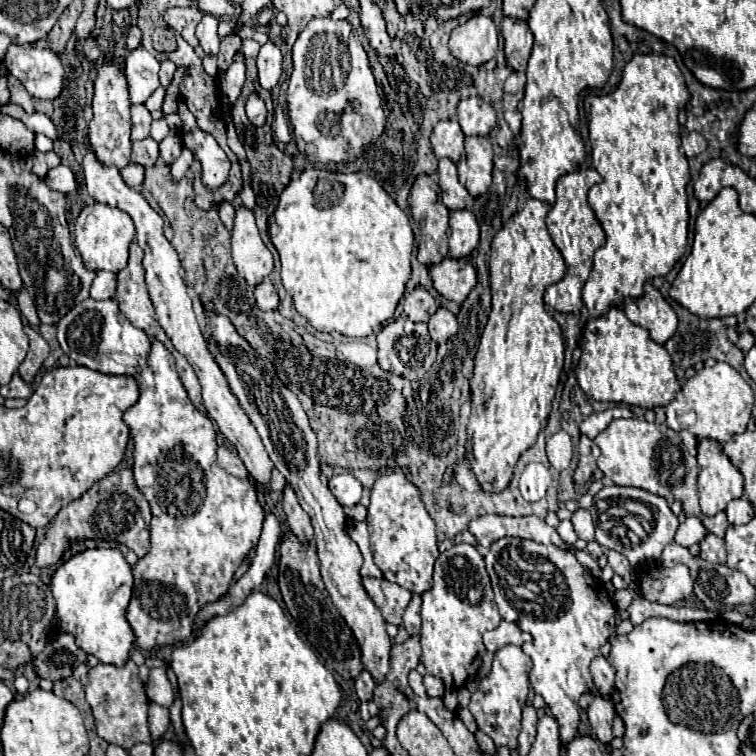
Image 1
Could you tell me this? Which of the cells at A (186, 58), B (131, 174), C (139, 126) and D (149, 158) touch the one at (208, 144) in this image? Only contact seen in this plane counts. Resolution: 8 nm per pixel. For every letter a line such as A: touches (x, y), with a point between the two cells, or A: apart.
A: touches (195, 117)
B: apart
C: apart
D: apart

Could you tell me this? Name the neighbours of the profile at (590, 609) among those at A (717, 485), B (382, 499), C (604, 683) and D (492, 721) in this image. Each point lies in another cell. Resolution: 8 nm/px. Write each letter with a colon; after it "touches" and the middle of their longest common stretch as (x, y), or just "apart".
A: apart
B: apart
C: touches (590, 671)
D: touches (531, 666)

